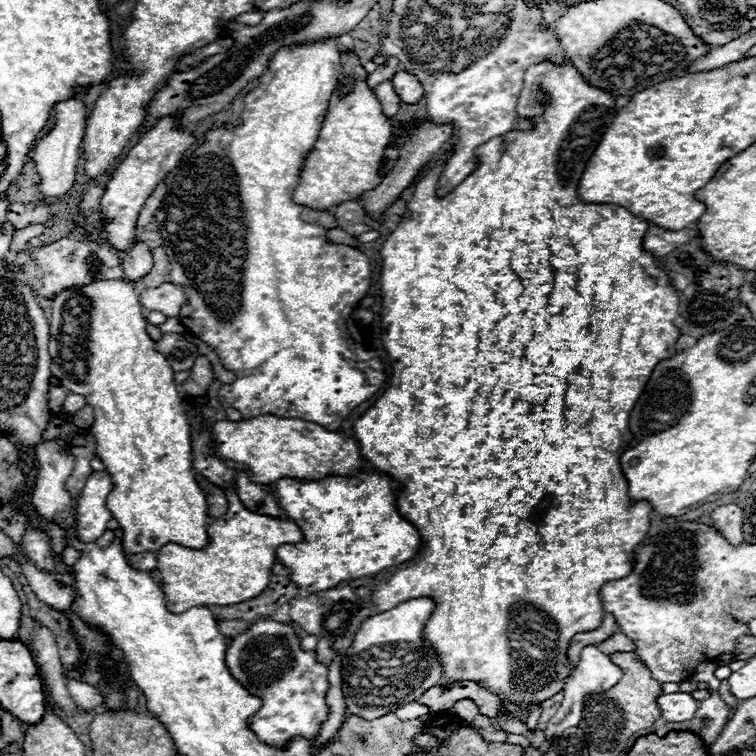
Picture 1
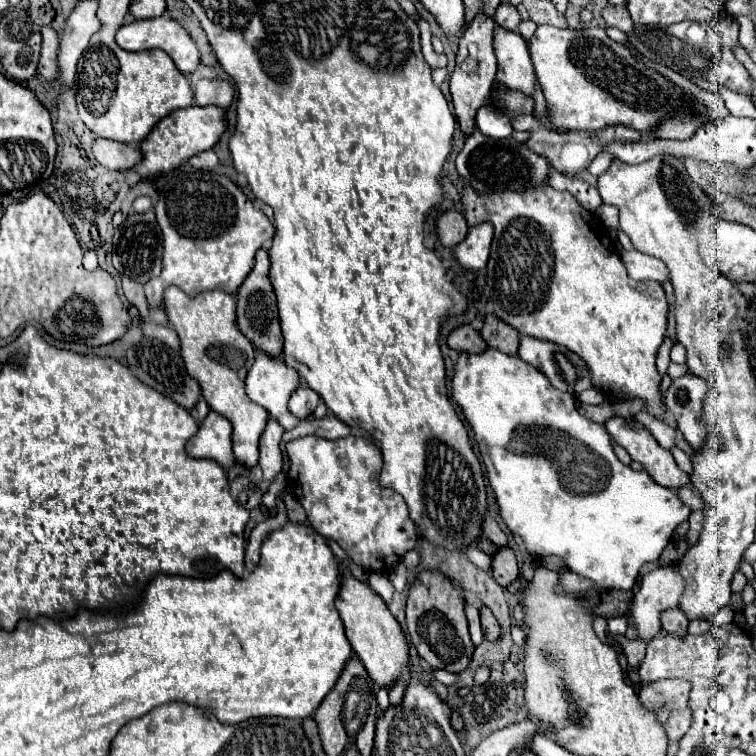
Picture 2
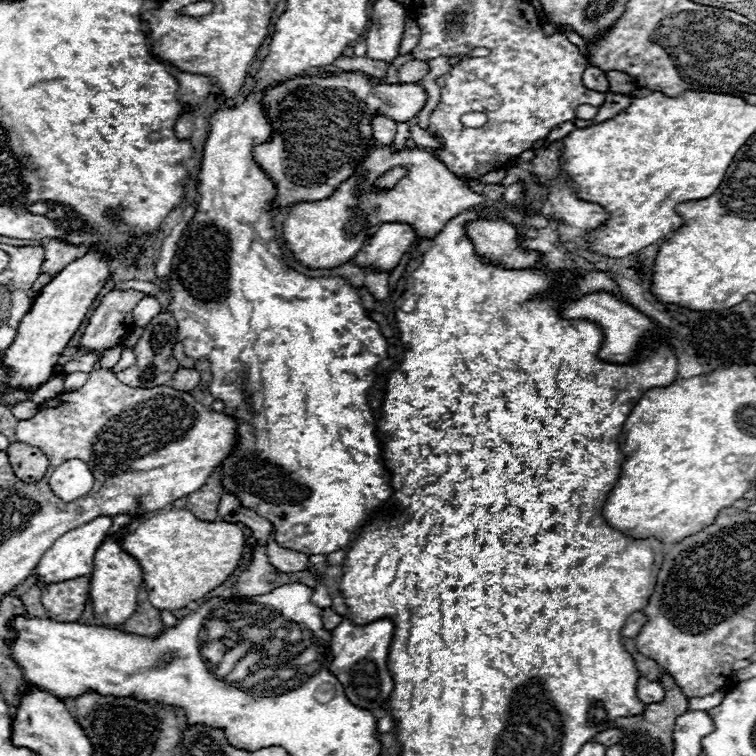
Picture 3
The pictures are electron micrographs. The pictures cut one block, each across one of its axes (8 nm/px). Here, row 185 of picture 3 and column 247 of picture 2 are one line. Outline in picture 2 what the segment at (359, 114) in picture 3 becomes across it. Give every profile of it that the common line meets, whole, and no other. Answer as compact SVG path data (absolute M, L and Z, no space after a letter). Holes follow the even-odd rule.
M260 250L256 254L256 264L254 264L252 272L246 276L246 280L242 282L242 286L238 288L238 294L236 294L236 302L238 302L236 326L254 344L254 348L258 348L260 352L264 352L272 358L280 358L282 348L284 348L284 336L280 330L278 302L276 302L276 294L274 294L274 288L272 288L270 278L268 278L268 268L270 268L268 252Z

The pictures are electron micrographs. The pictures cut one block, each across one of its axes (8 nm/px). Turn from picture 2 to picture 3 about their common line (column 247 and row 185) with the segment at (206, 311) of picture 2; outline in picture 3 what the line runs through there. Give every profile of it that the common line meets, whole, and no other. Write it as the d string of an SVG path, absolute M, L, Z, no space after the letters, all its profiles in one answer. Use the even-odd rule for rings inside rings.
M370 146L364 160L356 164L354 174L344 180L330 198L316 202L296 202L284 220L282 234L294 258L310 268L334 268L352 260L368 238L366 230L380 222L408 222L420 238L432 238L442 226L470 208L484 208L482 196L472 192L468 184L456 178L432 152L422 148L402 148L394 152L390 146ZM390 168L406 168L406 176L390 190L376 190L376 180Z

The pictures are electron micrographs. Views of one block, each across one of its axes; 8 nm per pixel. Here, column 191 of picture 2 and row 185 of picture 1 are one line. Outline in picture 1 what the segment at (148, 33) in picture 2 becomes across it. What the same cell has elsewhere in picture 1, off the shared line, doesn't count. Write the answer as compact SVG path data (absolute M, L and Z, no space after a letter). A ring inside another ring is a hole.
M80 88L76 92L74 98L58 102L58 106L54 106L54 126L52 130L40 138L36 142L36 146L32 148L30 160L34 162L34 168L40 176L40 194L46 198L58 198L62 200L70 188L76 182L76 164L78 164L78 150L80 150L80 142L82 142L82 132L84 132L84 120L86 120L86 104L84 104L84 96L86 90Z

